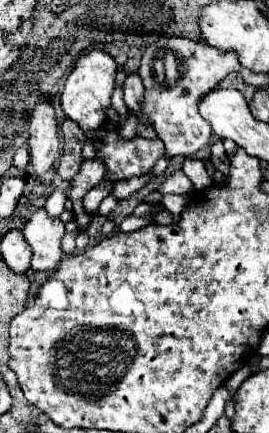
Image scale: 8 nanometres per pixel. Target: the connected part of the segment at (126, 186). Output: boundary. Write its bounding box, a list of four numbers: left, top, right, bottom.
[113,172,151,200]

